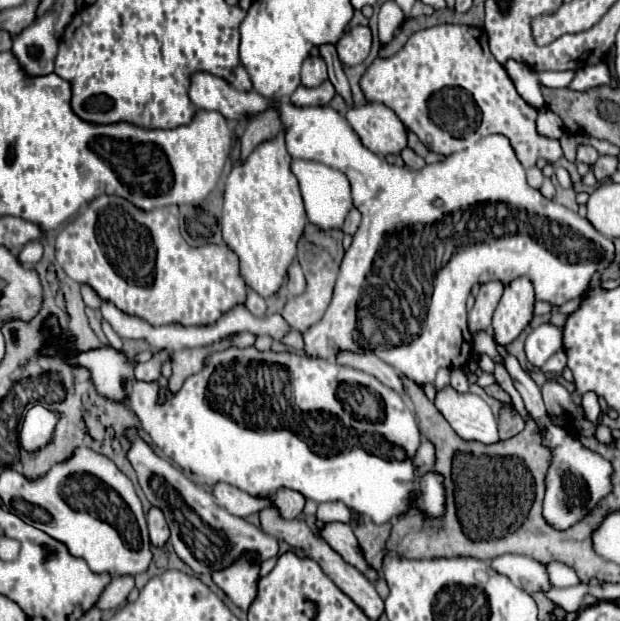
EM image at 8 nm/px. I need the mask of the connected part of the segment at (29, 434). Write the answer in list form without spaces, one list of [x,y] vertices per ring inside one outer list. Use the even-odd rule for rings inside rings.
[[[35,404],[25,412],[23,418],[23,426],[19,430],[19,442],[25,450],[33,452],[41,446],[45,446],[51,436],[53,436],[53,428],[57,424],[57,414],[53,414],[51,410],[43,408],[43,404]]]

